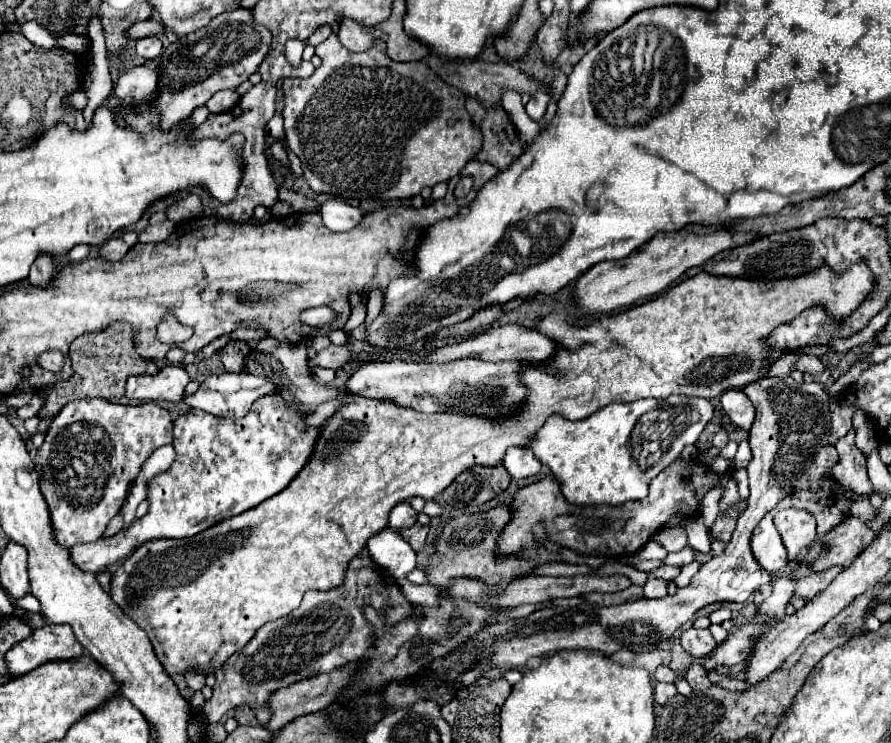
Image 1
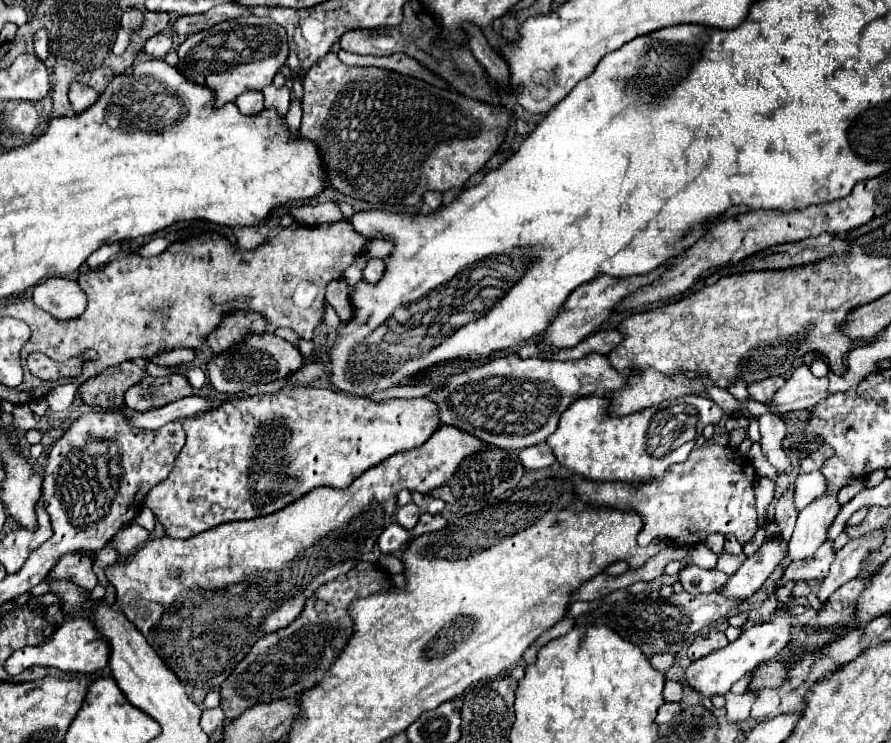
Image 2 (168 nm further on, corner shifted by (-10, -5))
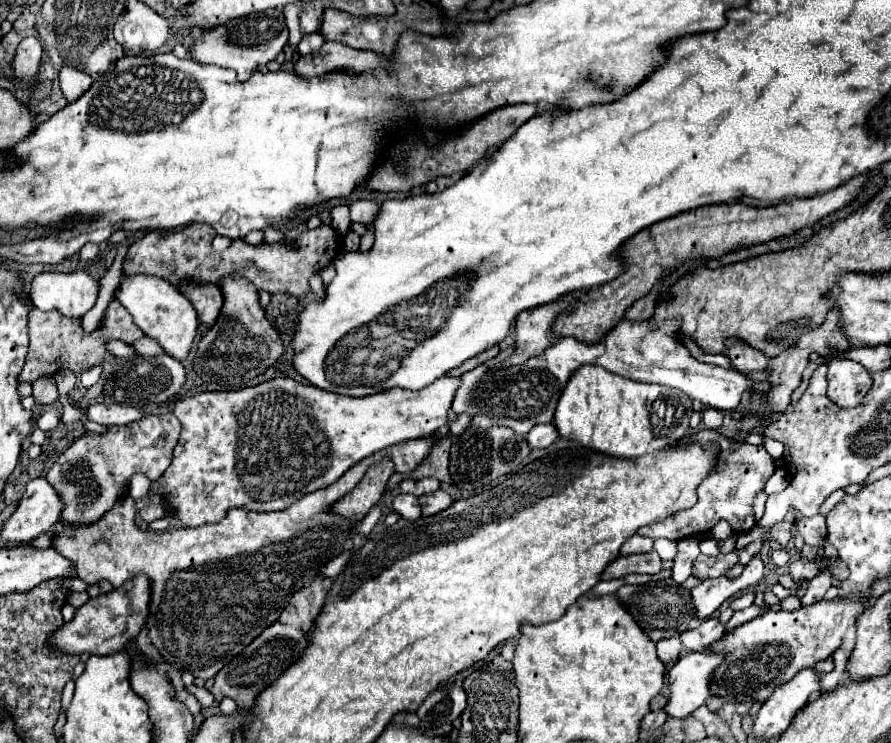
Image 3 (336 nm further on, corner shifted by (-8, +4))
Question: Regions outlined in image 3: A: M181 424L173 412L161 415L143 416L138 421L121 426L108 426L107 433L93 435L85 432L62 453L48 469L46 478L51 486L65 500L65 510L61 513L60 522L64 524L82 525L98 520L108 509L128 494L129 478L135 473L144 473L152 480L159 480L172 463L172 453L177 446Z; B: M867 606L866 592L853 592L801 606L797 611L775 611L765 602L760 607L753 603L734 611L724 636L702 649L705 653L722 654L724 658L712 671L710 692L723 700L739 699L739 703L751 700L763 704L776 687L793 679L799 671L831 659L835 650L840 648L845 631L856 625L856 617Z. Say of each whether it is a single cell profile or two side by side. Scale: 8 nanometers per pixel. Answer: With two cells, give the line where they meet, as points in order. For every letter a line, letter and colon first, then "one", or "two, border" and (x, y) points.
A: one
B: two, border (770, 610), (762, 612), (747, 622), (730, 628), (726, 632)

